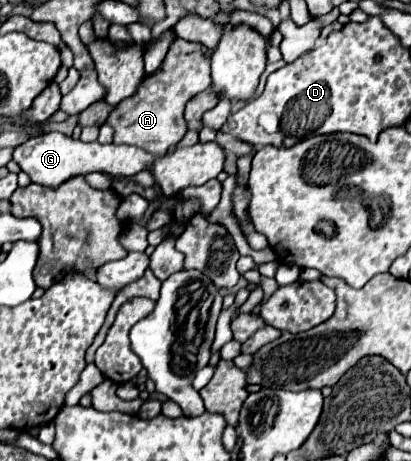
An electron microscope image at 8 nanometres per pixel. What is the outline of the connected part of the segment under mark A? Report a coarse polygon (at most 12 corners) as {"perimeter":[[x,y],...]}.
{"perimeter":[[176,36],[160,68],[110,112],[114,144],[156,156],[210,88],[204,44]]}

